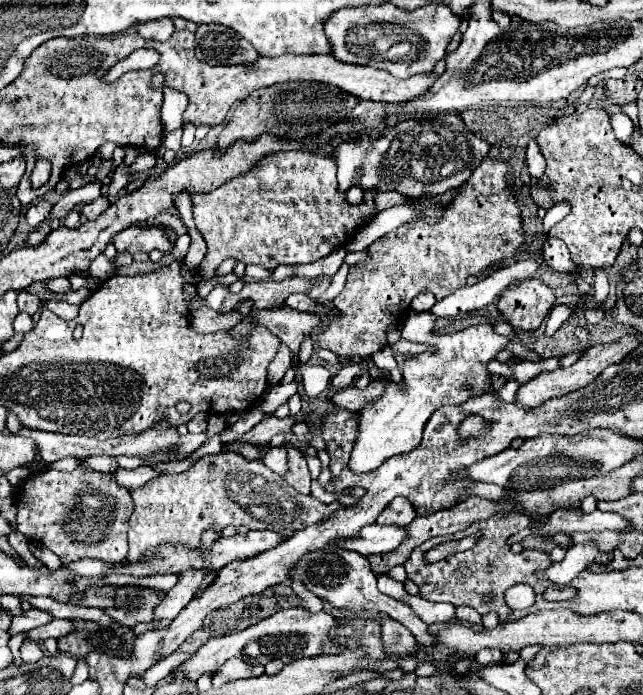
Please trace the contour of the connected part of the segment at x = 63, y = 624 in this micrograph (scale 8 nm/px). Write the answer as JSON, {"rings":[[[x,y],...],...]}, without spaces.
{"rings":[[[52,620],[50,624],[44,624],[26,632],[26,638],[42,642],[46,638],[62,638],[68,632],[72,632],[72,620]]]}

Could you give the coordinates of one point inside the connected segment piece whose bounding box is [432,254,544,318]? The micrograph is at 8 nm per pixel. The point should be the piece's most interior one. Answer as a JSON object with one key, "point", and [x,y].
{"point":[469,298]}

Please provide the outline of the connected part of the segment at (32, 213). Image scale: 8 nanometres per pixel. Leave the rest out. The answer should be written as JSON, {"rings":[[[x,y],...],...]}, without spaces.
{"rings":[[[40,200],[38,204],[30,206],[28,212],[26,212],[26,220],[32,228],[36,228],[40,222],[44,222],[48,216],[50,216],[50,210],[52,210],[52,204],[46,202],[46,200]]]}

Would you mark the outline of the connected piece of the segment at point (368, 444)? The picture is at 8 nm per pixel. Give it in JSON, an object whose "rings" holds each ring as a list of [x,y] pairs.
{"rings":[[[432,312],[412,314],[406,320],[402,328],[402,338],[436,346],[438,352],[436,354],[424,352],[420,356],[406,360],[402,368],[406,388],[400,390],[396,384],[390,382],[376,402],[366,404],[360,410],[358,436],[354,440],[354,448],[348,462],[348,468],[354,474],[372,472],[390,456],[404,454],[416,448],[422,440],[422,430],[430,418],[430,408],[442,408],[444,404],[462,404],[472,396],[488,392],[492,378],[484,366],[486,362],[494,360],[498,350],[504,348],[506,344],[492,330],[492,324],[476,324],[462,332],[446,336],[436,336],[432,334],[430,328],[432,328]]]}

